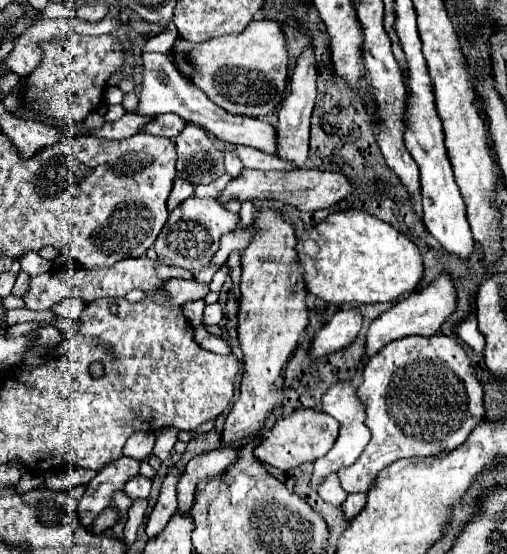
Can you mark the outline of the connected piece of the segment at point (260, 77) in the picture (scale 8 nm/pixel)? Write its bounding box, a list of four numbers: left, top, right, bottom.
[173,20,287,118]

